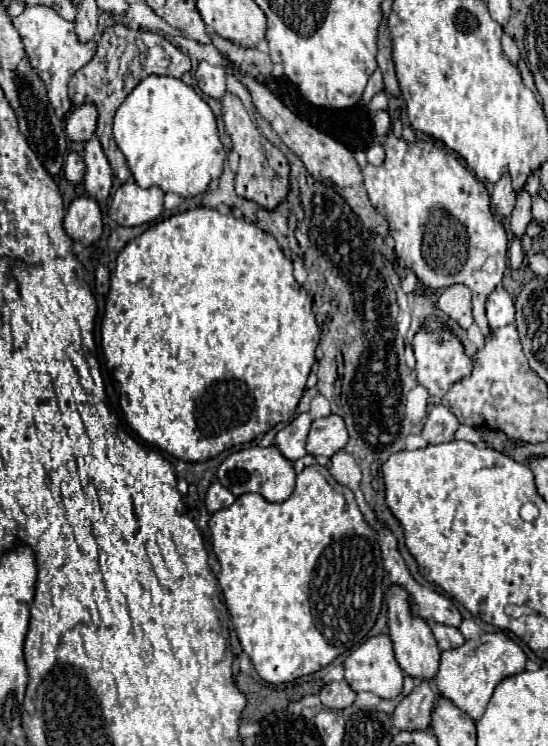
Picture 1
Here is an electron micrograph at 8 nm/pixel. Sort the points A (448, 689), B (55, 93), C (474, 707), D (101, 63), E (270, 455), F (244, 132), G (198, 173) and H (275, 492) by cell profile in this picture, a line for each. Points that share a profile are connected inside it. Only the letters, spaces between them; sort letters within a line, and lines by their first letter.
A C
B
D
E H
F
G

